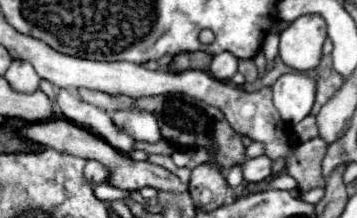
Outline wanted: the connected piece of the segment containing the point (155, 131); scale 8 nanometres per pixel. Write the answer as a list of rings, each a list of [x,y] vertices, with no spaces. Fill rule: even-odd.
[[[125,109],[113,113],[115,125],[119,125],[123,131],[127,131],[137,141],[161,141],[161,133],[157,127],[157,119],[151,113],[139,111],[139,109]]]

